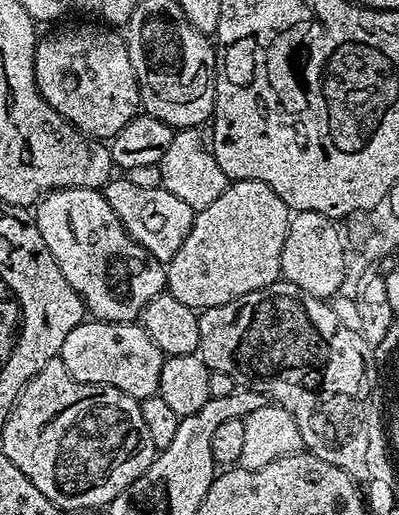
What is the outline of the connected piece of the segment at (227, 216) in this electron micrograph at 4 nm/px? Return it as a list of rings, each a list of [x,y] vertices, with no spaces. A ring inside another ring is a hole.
[[[232,181],[228,189],[222,191],[222,195],[218,195],[218,199],[214,199],[214,203],[210,203],[193,216],[190,235],[186,235],[186,239],[182,243],[182,247],[178,247],[174,259],[167,262],[167,292],[172,293],[174,299],[180,300],[181,303],[186,303],[186,307],[190,307],[197,311],[203,311],[210,307],[218,307],[222,303],[230,303],[234,299],[238,299],[250,291],[258,291],[262,287],[273,285],[275,281],[281,280],[280,260],[282,259],[282,243],[286,243],[289,220],[290,210],[288,206],[282,203],[282,199],[278,199],[278,195],[274,195],[274,191],[270,191],[270,187],[266,187],[266,183],[258,183],[257,181]]]

